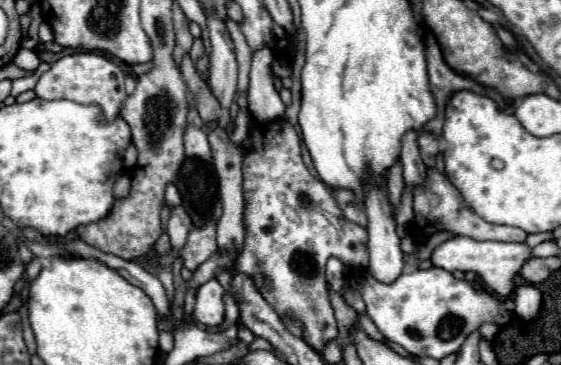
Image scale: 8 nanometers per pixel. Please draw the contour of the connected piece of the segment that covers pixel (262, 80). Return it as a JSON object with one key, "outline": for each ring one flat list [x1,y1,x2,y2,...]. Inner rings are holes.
{"outline":[[268,48,254,52,250,84,248,84,248,108,254,120,272,122,284,118,284,102,274,88,274,72,272,72,274,56]]}

